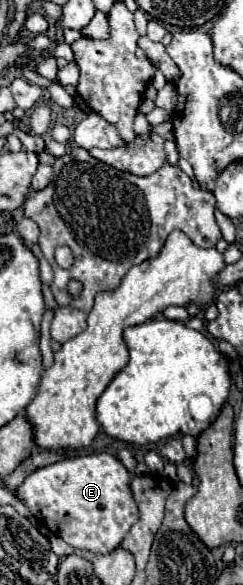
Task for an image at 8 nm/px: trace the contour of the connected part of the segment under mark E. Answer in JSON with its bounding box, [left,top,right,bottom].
[17,452,139,554]

